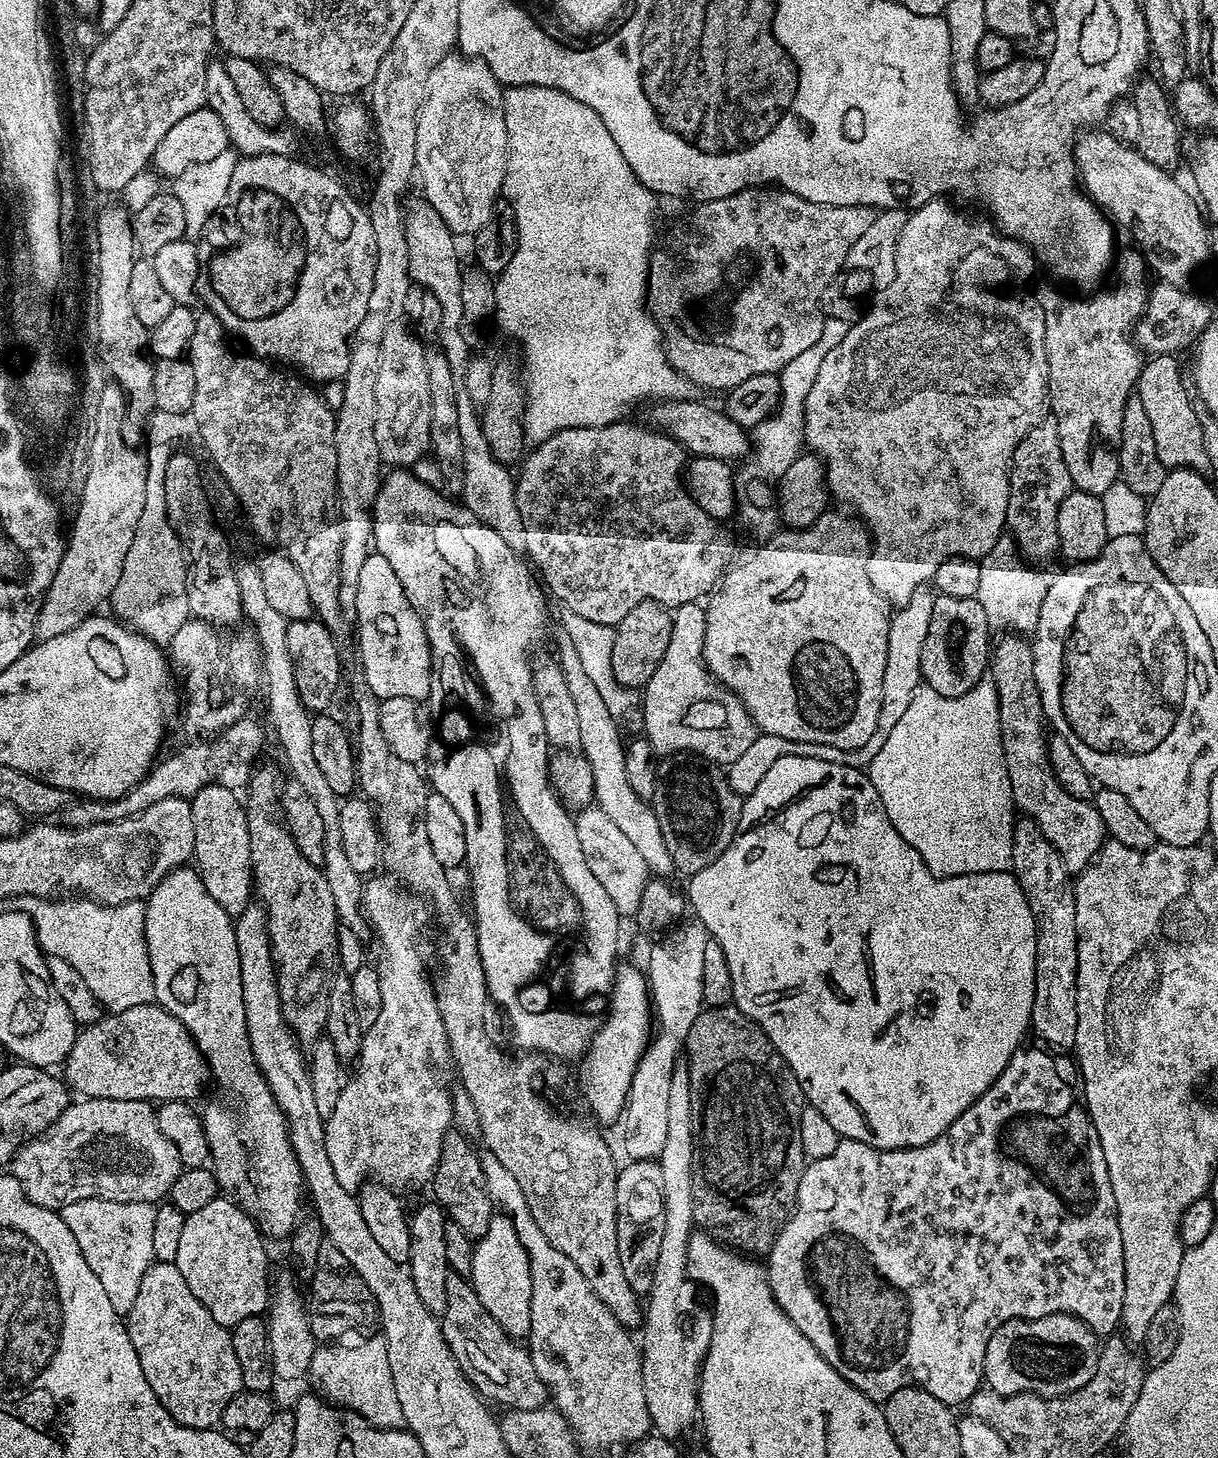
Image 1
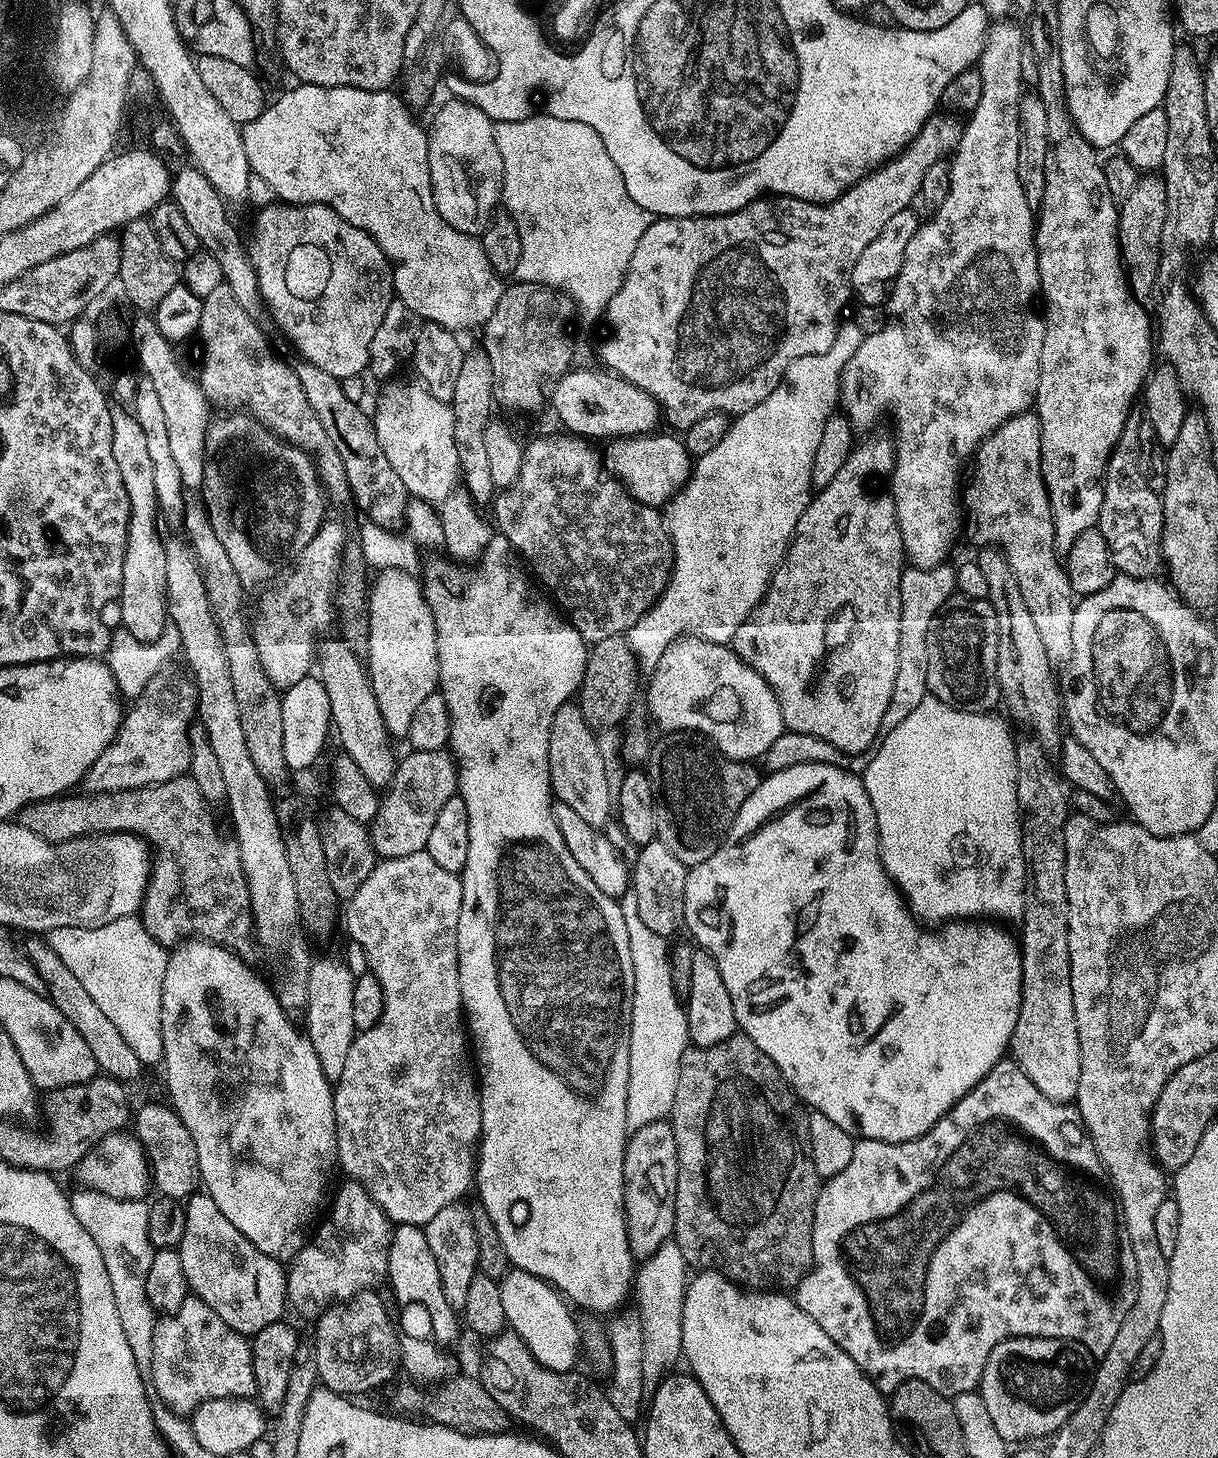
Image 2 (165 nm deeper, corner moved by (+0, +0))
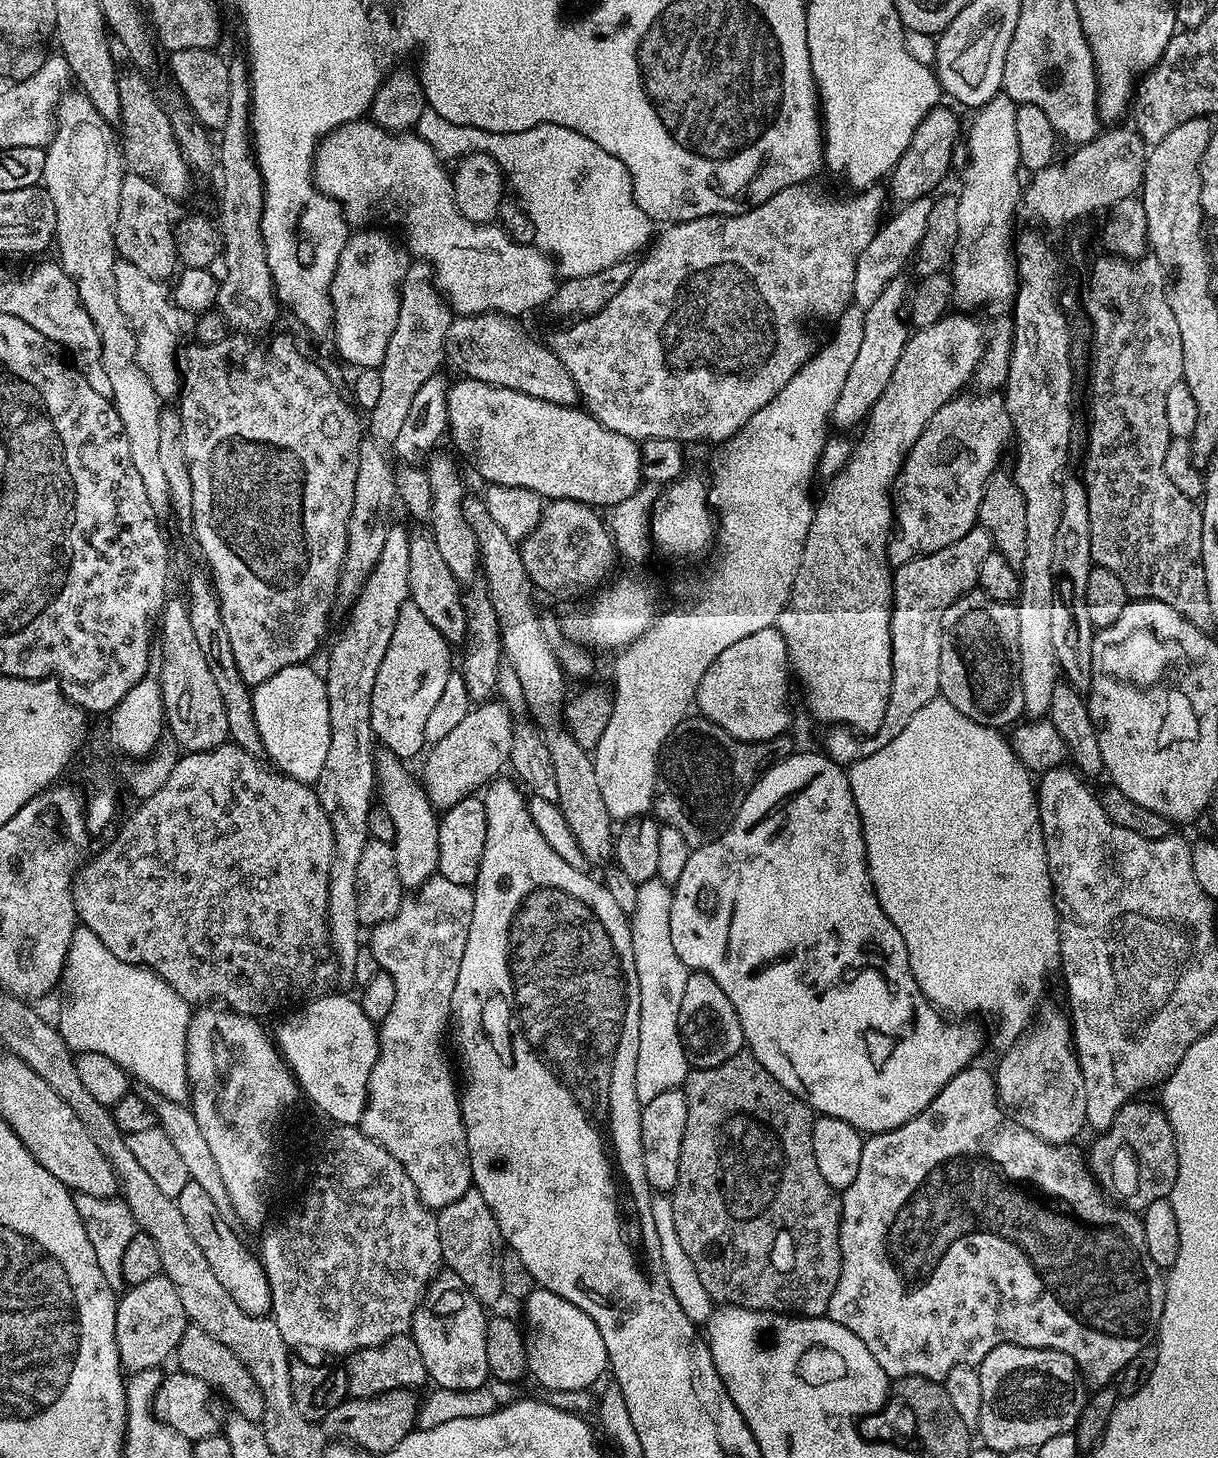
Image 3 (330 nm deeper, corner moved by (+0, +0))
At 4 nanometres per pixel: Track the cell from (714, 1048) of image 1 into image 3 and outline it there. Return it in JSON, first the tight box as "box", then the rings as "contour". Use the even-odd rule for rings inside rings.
{"box":[670,1050,841,1317],"contour":[[[742,1050],[734,1054],[734,1058],[726,1058],[713,1068],[692,1068],[682,1085],[686,1098],[686,1134],[682,1134],[682,1158],[678,1162],[678,1182],[670,1193],[674,1212],[674,1227],[678,1232],[678,1242],[690,1258],[706,1293],[720,1306],[753,1308],[759,1312],[779,1312],[789,1316],[823,1317],[830,1306],[830,1298],[834,1294],[834,1286],[838,1286],[840,1277],[840,1197],[841,1193],[831,1188],[822,1178],[818,1170],[818,1162],[814,1162],[814,1134],[812,1122],[813,1109],[809,1108],[807,1099],[796,1096],[786,1090],[772,1077],[754,1058],[754,1054]]]}

